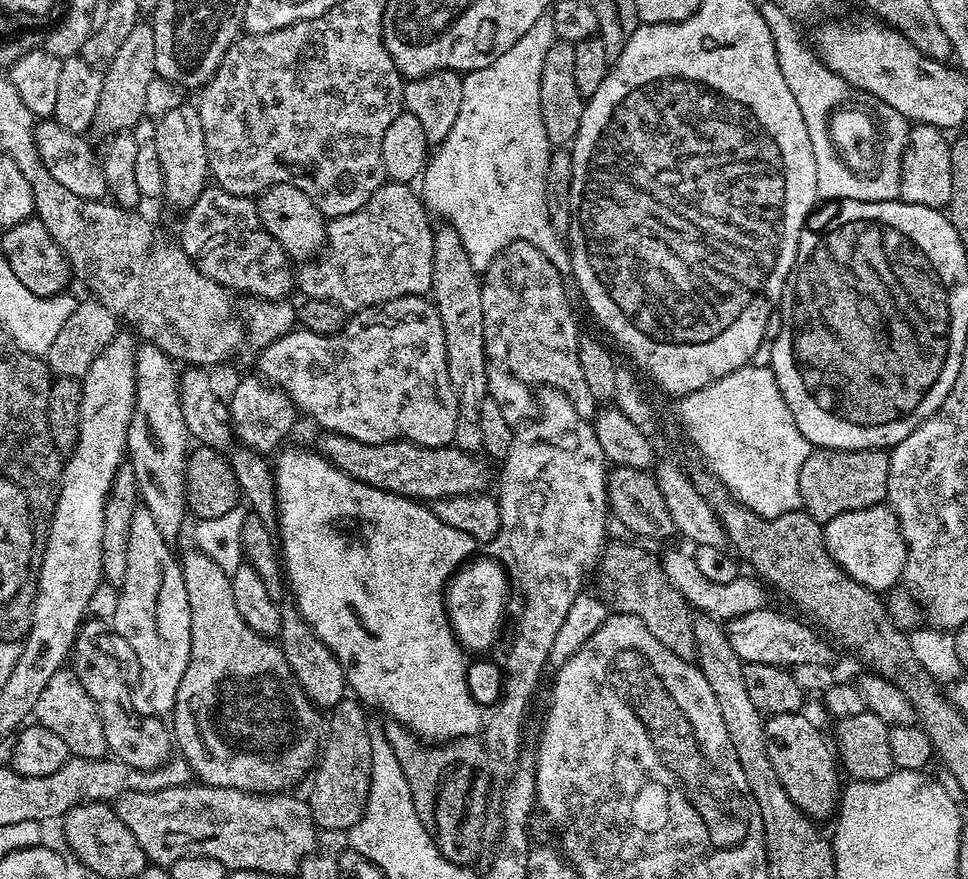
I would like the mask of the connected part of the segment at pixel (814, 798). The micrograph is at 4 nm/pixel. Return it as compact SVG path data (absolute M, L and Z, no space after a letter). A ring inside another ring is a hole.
M799 711L765 719L766 754L770 754L770 766L774 766L778 782L782 782L786 794L790 794L790 802L794 802L798 810L802 810L813 820L823 822L828 815L831 817L837 811L842 791L842 772L838 767L837 757L830 748L828 753L819 730L804 715L803 711Z

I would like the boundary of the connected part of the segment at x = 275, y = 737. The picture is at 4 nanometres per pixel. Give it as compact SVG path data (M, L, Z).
M191 550L185 556L182 556L182 567L184 569L184 581L186 582L186 594L188 595L188 601L190 602L190 662L186 666L186 674L182 674L182 686L178 686L178 698L176 699L176 706L172 709L170 713L170 731L174 737L175 747L178 749L179 755L183 756L184 760L192 768L192 775L195 777L199 783L209 784L210 786L218 786L219 788L233 788L234 790L242 790L243 792L251 792L253 794L284 794L292 788L300 779L307 777L309 773L315 769L318 763L318 757L322 751L322 716L318 711L315 704L308 699L308 696L302 689L300 689L300 684L294 678L294 674L290 670L290 666L286 662L284 657L284 650L280 647L279 643L273 642L267 636L260 636L254 630L250 630L250 626L246 626L246 622L242 622L242 614L238 614L238 606L234 606L234 590L232 589L231 579L222 572L221 567L213 561L213 559L208 558L206 554L200 552L199 550Z

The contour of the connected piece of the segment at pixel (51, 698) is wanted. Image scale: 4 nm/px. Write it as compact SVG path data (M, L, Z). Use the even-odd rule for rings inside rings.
M71 670L58 671L54 678L50 678L50 682L46 682L46 690L42 690L38 698L34 720L46 730L58 734L58 738L66 742L72 756L103 760L109 755L106 730L102 726L102 718L98 714L96 704L90 694L86 694L82 682L78 682L76 673Z

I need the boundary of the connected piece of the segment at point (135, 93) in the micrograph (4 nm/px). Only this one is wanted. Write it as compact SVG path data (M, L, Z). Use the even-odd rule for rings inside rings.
M141 22L130 30L129 37L117 51L117 56L105 67L102 95L95 112L93 129L105 136L133 129L145 115L146 93L154 86L157 63L155 61L154 30L151 23Z

